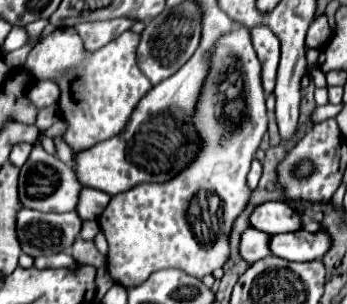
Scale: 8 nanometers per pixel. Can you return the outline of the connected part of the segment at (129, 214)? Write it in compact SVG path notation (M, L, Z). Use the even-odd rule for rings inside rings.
M235 27L229 35L223 35L215 51L211 55L211 75L203 87L203 97L197 105L197 115L193 123L203 139L203 149L197 159L177 177L167 183L143 183L121 195L115 195L107 209L103 211L99 225L107 237L109 253L107 253L107 271L115 283L123 287L137 287L145 283L153 271L161 269L181 269L197 279L211 275L215 269L221 269L229 259L229 235L235 219L245 211L251 199L251 189L247 187L247 173L251 167L253 153L257 151L265 131L267 131L267 109L265 109L265 93L261 87L261 63L253 51L251 33L247 27ZM235 69L243 77L243 99L245 109L239 119L231 119L225 111L225 103L219 101L221 81L219 75Z

